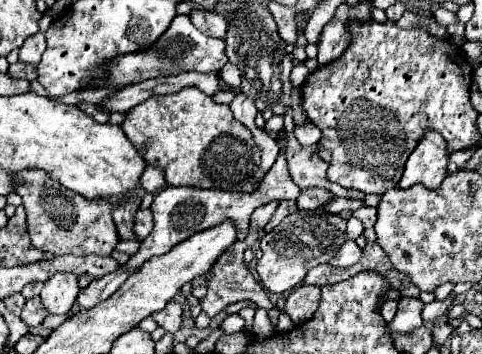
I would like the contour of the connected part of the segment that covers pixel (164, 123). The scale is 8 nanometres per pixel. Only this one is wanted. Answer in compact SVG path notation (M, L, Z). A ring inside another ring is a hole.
M181 89L179 93L163 95L163 97L149 97L147 101L135 105L135 109L129 109L125 113L125 119L121 123L123 133L133 141L137 147L143 147L147 141L145 161L153 167L163 169L165 181L169 185L187 185L193 189L221 189L221 191L245 191L251 193L257 185L257 181L263 177L263 171L259 167L259 149L253 143L251 131L239 123L229 105L215 103L213 97L205 95L199 89Z

